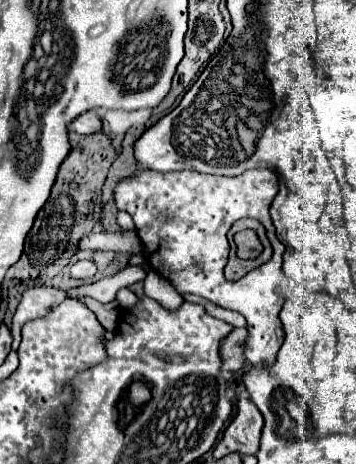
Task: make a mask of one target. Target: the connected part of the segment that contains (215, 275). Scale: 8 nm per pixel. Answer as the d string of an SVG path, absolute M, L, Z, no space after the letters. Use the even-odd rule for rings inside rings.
M249 169L237 177L215 177L197 171L141 171L121 179L115 187L115 205L119 211L127 211L133 217L143 243L143 257L153 271L167 279L179 295L193 293L223 309L245 315L249 329L245 357L253 367L273 365L285 339L279 319L287 291L287 277L281 269L285 247L275 237L269 217L269 205L275 195L277 175L269 169ZM239 217L253 217L265 225L273 245L273 257L255 271L249 271L243 279L227 281L223 279L223 271L213 267L217 263L203 261L203 249L213 249L213 239L227 235L229 223L239 221Z

